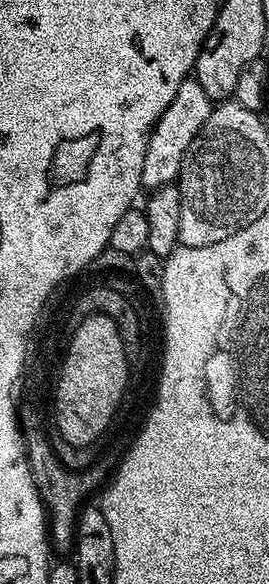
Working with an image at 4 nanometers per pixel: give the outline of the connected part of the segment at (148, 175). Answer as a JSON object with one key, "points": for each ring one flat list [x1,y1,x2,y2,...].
{"points":[[187,80,179,84,179,92,175,92,175,100,167,104,167,112,163,112,163,116,159,116,159,120,153,126,147,144,147,156,143,156,141,185,146,191,152,192,158,190,160,186,172,186,176,183,177,175,181,172,183,156,187,148,191,148,203,124,207,124,207,116,211,116,214,105,196,80]]}

